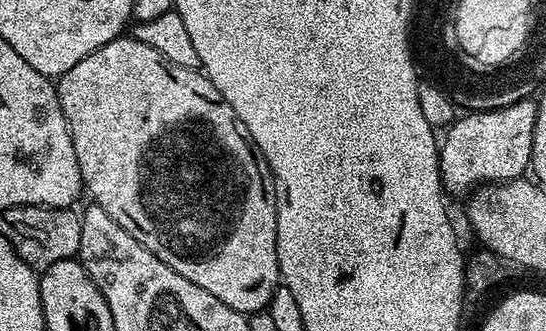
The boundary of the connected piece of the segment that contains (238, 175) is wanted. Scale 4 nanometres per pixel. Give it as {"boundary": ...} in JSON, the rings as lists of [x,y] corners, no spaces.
{"boundary":[[[120,36],[109,44],[97,48],[81,64],[69,68],[57,79],[57,89],[61,108],[65,112],[65,120],[71,129],[73,148],[77,152],[77,164],[81,168],[83,185],[86,193],[92,194],[94,205],[105,208],[125,232],[129,232],[149,252],[153,252],[162,262],[169,264],[173,272],[185,276],[185,280],[193,280],[197,288],[205,288],[217,300],[221,300],[229,308],[245,315],[252,315],[259,311],[266,311],[274,292],[281,285],[279,265],[277,264],[277,212],[275,199],[269,193],[268,183],[265,181],[265,170],[251,145],[250,138],[235,120],[233,108],[221,96],[221,92],[209,81],[207,75],[199,70],[181,68],[173,64],[157,48],[149,48],[149,44],[141,44],[134,36]]]}

